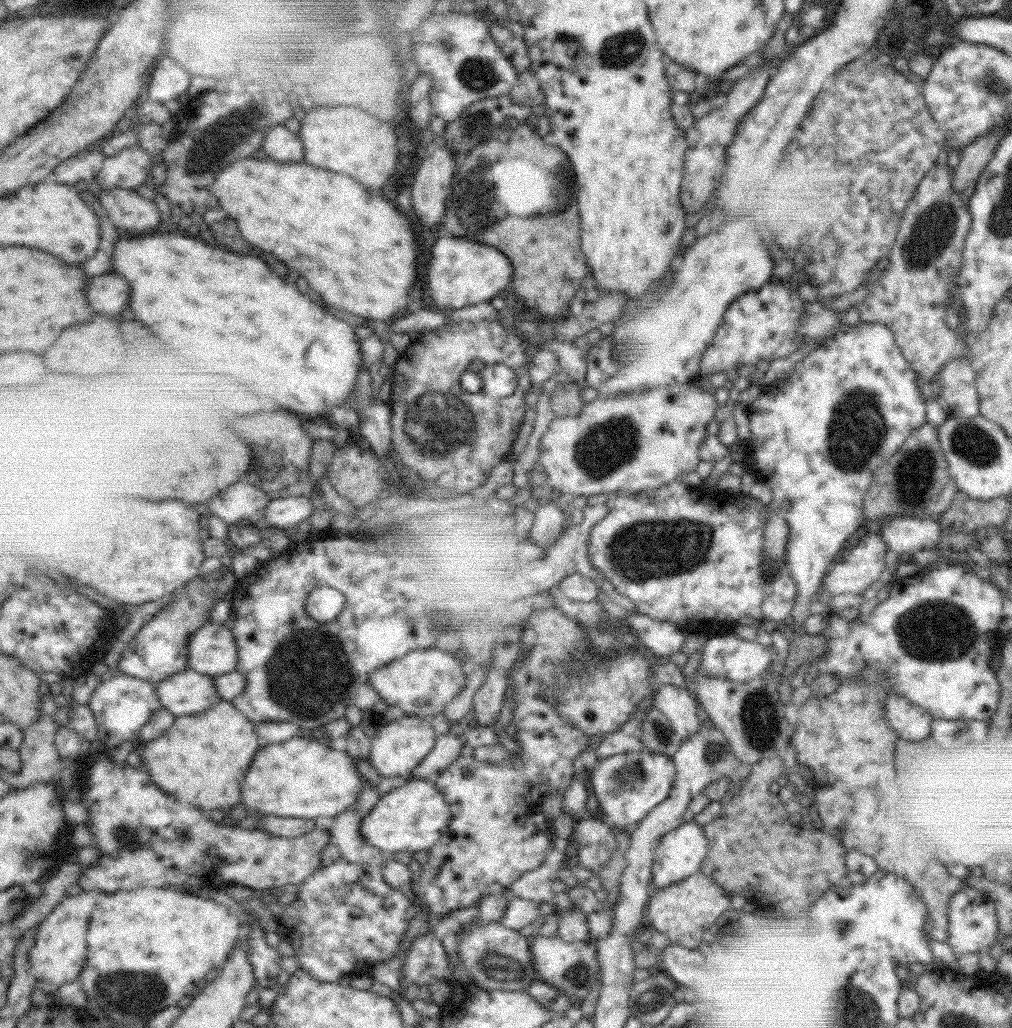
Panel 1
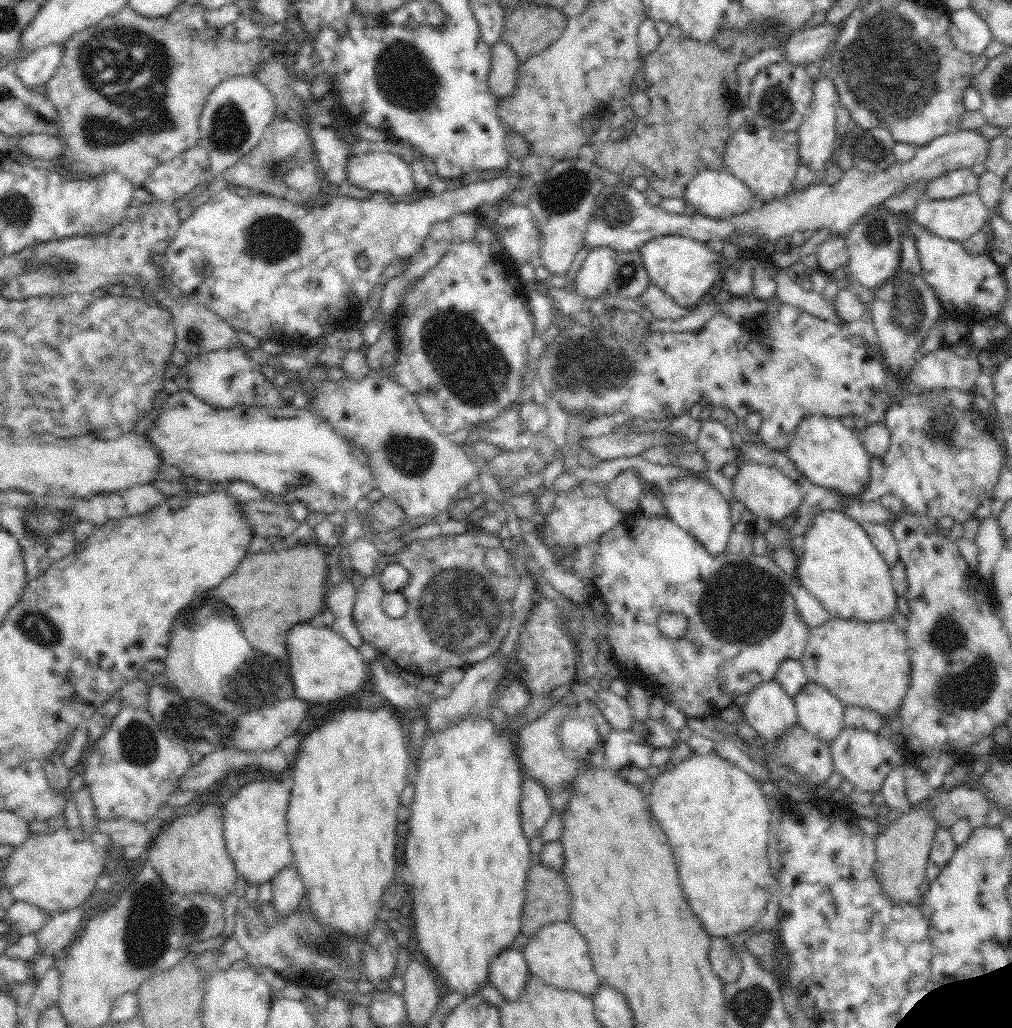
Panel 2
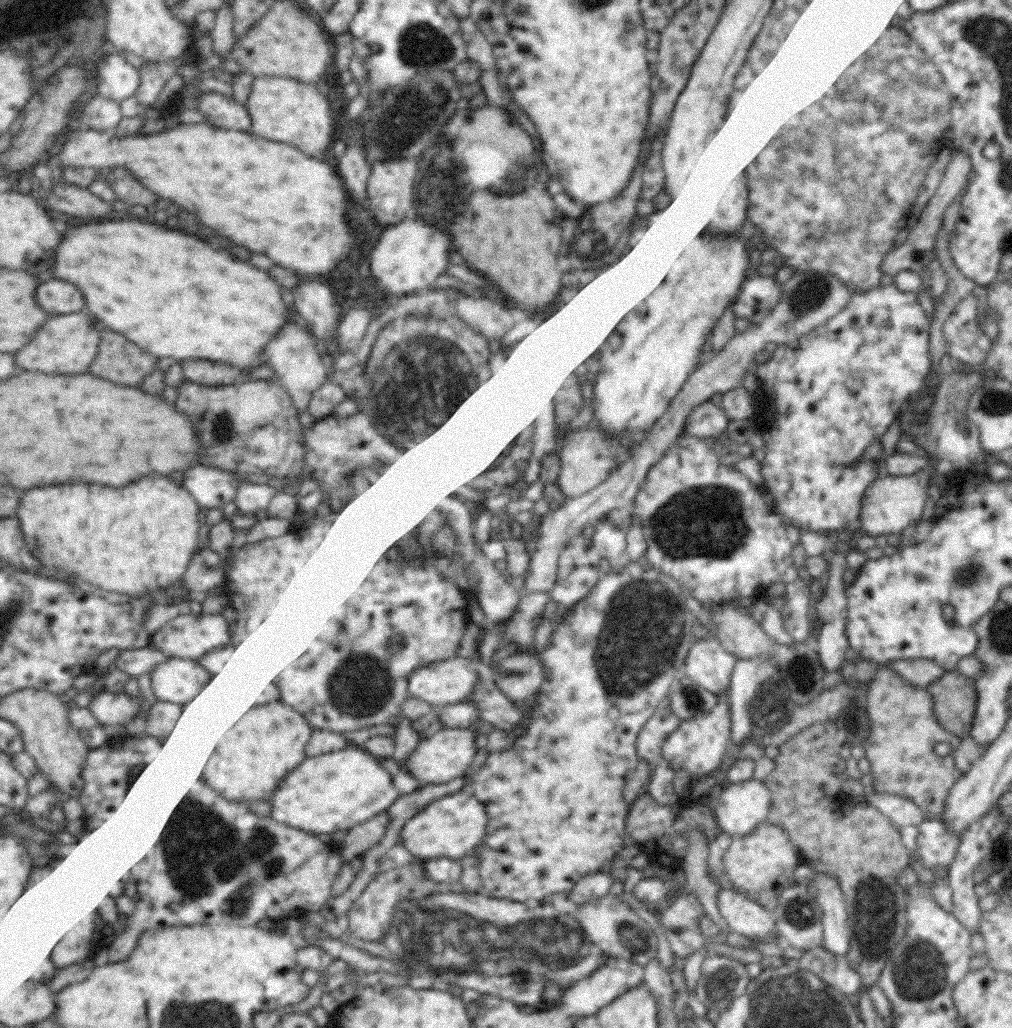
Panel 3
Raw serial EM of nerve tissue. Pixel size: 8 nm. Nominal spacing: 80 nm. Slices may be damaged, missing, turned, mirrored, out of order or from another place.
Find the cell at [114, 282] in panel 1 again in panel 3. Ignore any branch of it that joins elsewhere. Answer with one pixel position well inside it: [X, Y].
[57, 297]

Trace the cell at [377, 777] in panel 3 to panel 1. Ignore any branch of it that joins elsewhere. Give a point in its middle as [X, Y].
[299, 779]

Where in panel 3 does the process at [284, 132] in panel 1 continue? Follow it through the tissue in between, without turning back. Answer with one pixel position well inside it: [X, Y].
[223, 111]

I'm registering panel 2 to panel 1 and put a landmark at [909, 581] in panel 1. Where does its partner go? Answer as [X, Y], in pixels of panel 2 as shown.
[374, 120]

